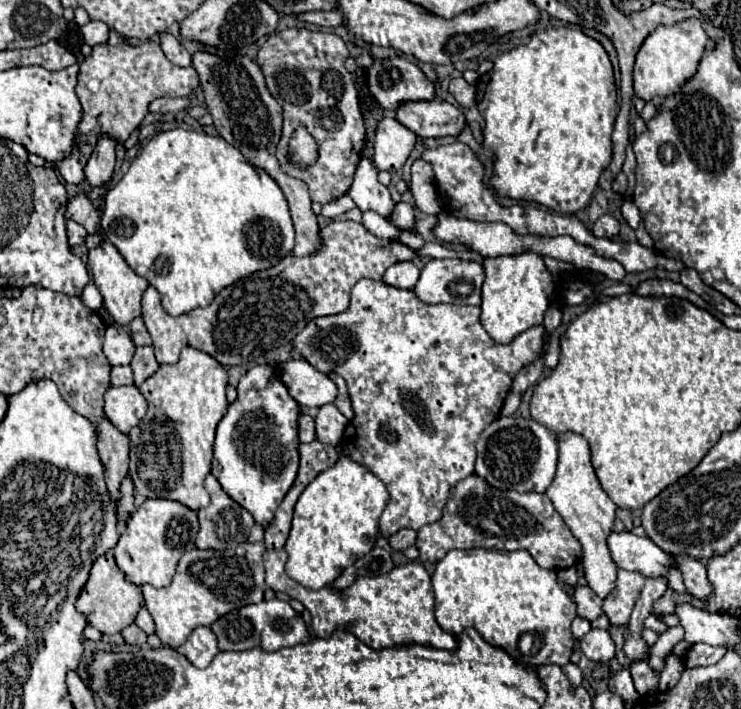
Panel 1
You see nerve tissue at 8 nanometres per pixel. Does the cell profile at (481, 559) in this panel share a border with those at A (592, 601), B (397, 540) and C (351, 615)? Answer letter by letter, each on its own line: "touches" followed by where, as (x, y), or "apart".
A: touches (576, 605)
B: apart
C: touches (434, 609)

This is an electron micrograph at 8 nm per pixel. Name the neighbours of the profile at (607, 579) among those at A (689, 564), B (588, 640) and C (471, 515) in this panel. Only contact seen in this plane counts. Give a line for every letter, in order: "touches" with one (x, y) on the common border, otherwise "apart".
A: apart
B: apart
C: touches (565, 524)

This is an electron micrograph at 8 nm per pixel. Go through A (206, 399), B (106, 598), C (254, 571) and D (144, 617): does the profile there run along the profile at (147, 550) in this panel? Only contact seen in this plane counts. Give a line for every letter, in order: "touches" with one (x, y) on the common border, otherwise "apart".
A: touches (173, 500)
B: touches (122, 572)
C: touches (173, 575)
D: apart

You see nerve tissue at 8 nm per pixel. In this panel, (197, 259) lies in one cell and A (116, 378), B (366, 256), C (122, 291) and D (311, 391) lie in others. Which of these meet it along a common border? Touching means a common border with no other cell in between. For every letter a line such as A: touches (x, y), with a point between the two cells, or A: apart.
A: apart
B: touches (215, 295)
C: touches (127, 262)
D: apart

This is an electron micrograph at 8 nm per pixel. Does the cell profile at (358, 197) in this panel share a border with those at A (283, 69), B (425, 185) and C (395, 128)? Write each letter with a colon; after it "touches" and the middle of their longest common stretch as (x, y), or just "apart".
A: touches (353, 174)
B: apart
C: touches (375, 165)

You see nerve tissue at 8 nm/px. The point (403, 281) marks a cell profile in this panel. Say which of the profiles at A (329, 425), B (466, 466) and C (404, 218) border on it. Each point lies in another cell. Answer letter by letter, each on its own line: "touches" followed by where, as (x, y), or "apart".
A: apart
B: touches (396, 286)
C: apart

